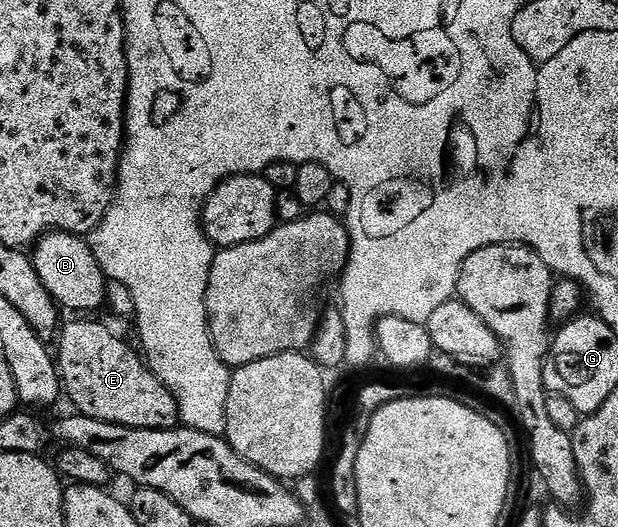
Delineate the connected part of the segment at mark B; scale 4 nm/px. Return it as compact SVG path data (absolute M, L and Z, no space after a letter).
M52 230L39 239L34 250L33 261L37 276L41 276L41 284L45 284L49 296L53 296L64 311L91 312L87 310L99 310L102 306L104 308L109 279L101 264L97 264L97 256L93 256L90 245L80 235Z

